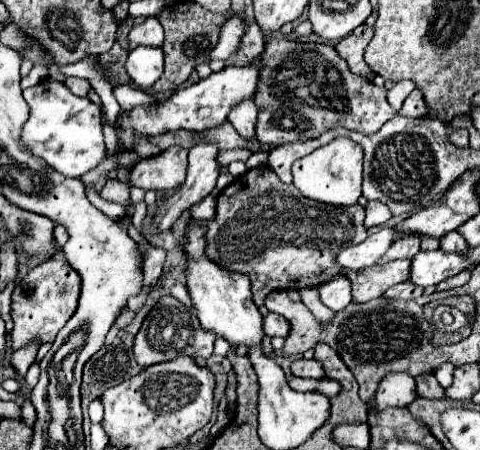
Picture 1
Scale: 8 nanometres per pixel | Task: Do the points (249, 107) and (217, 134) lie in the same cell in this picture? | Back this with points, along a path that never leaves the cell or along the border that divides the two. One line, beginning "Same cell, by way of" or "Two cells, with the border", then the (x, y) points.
Two cells, with the border (229, 121), (230, 124), (232, 124), (232, 126), (234, 126), (234, 128), (236, 129), (236, 132), (238, 132), (238, 134), (242, 138), (255, 140)

